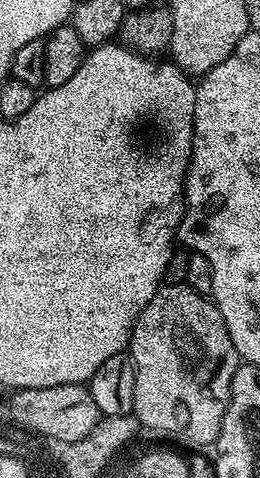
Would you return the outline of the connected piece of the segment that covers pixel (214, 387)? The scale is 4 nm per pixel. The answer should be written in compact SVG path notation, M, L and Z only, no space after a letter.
M186 283L160 286L133 325L129 354L137 373L137 385L133 385L133 414L140 424L146 430L148 427L151 431L160 431L179 443L195 447L191 449L210 448L221 433L231 400L233 373L237 373L241 362L233 337L229 337L229 329L214 302Z

